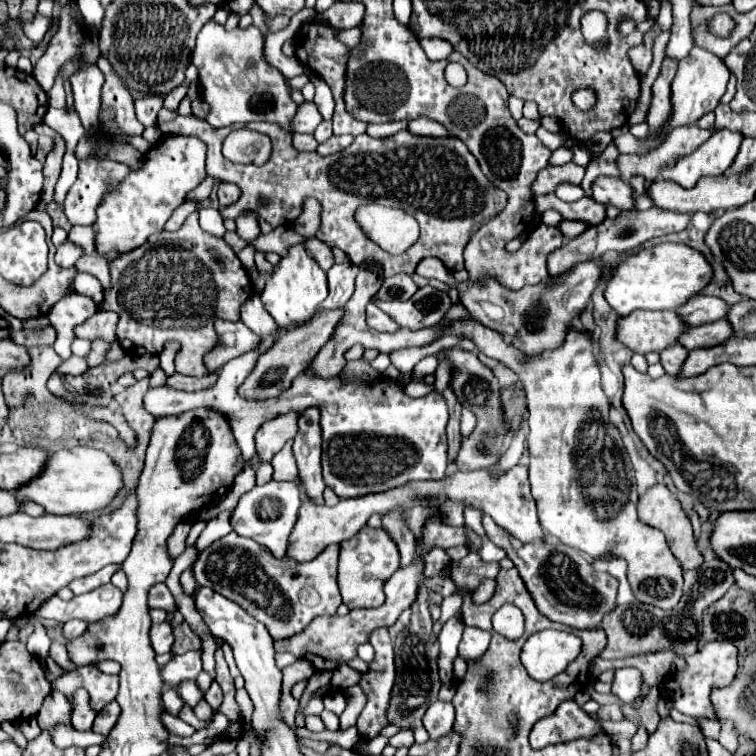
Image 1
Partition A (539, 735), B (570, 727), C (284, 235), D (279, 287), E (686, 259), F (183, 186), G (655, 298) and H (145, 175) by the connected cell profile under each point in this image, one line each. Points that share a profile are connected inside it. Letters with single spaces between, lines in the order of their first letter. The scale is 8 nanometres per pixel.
A B
C
D
E G
F H

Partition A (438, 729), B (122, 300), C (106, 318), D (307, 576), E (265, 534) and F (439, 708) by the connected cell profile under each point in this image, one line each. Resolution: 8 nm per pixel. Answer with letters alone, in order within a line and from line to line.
A F
B
C
D
E

